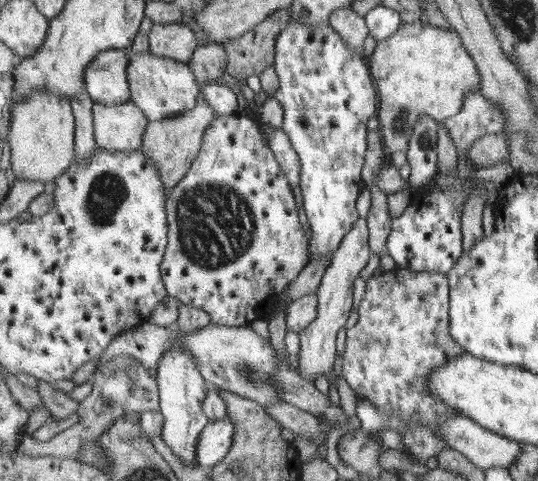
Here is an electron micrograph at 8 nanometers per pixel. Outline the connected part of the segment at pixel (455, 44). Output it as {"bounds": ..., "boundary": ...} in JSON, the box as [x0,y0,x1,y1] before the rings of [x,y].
{"bounds":[368,21,480,155],"boundary":[[[420,21],[412,24],[402,22],[401,27],[393,36],[377,42],[368,61],[377,86],[377,93],[379,93],[379,130],[381,130],[383,144],[389,155],[399,151],[408,152],[413,129],[421,115],[427,115],[439,123],[447,120],[448,117],[460,111],[465,92],[477,90],[480,84],[476,64],[458,34],[452,28],[443,30],[428,23],[422,24]]]}

